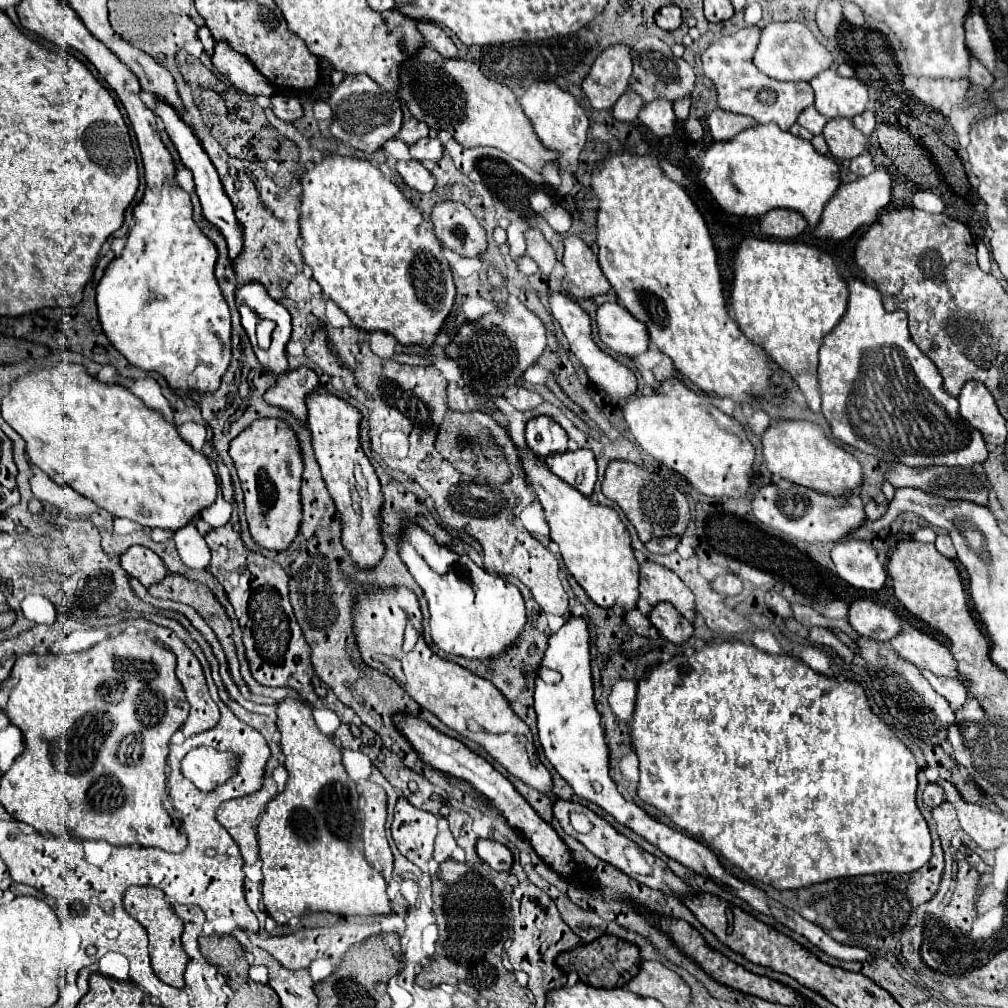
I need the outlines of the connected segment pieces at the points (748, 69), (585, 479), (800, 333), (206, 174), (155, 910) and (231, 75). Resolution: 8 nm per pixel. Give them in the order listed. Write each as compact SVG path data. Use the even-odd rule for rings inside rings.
M747 26L731 36L723 36L713 42L701 56L703 74L715 84L719 108L749 116L759 124L775 122L781 130L789 130L789 126L795 124L797 116L813 104L813 90L809 82L779 82L759 72L751 62L753 52L759 44L759 36L761 28Z
M567 450L563 454L551 454L545 458L545 464L555 476L579 490L583 496L589 498L593 494L593 486L597 480L597 464L591 450Z
M745 238L735 258L735 280L731 290L731 308L743 334L755 344L763 346L773 360L791 374L801 392L805 394L813 412L821 410L821 394L817 382L817 352L827 332L839 324L847 310L849 288L847 280L829 252L821 252L815 246L790 240Z
M157 100L157 108L155 108L155 114L161 116L161 120L165 122L165 130L169 134L169 138L173 140L175 148L179 150L181 154L181 160L183 164L193 172L195 176L195 186L197 186L197 196L201 200L201 208L203 208L203 216L207 222L211 222L215 228L221 230L221 234L225 236L227 240L227 246L229 246L229 260L235 262L239 258L239 254L243 252L243 226L239 224L237 216L235 216L235 210L233 210L233 204L229 200L229 196L225 194L223 190L223 184L219 180L219 174L217 170L213 168L209 156L205 154L199 138L193 134L193 130L181 120L181 116L177 116L177 112L173 112L173 108L169 108L169 104Z
M133 886L125 892L123 904L127 914L133 916L149 934L149 958L151 958L151 968L155 976L169 986L183 988L183 972L187 964L187 954L183 952L183 946L181 946L183 920L165 902L165 894L153 886Z
M219 42L211 56L211 62L223 76L229 78L233 86L243 90L245 94L273 96L273 86L267 84L267 80L263 80L261 74L257 74L257 70L245 56L231 50L229 44Z

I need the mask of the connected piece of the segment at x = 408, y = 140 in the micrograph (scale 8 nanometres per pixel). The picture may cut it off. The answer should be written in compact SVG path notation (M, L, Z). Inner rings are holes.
M403 106L403 126L401 126L401 132L397 134L399 140L403 140L407 146L415 144L419 138L427 136L429 134L429 128L425 122L419 122L417 118L411 116L411 112Z

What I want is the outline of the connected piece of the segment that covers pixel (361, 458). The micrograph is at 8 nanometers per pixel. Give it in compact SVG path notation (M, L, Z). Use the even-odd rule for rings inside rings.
M323 386L311 392L305 404L307 404L307 424L313 434L315 458L321 466L321 474L329 488L329 494L333 496L335 506L343 518L341 544L361 568L371 568L381 560L385 552L381 542L381 532L379 532L379 510L381 510L383 496L381 496L379 480L375 476L375 468L371 466L369 458L363 454L359 444L361 412L355 406L351 406L347 400L341 400L331 392L327 392ZM355 464L359 464L363 470L365 486L359 486L355 480L353 474Z

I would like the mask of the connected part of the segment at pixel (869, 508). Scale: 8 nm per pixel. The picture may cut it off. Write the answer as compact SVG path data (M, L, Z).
M873 500L865 504L865 514L869 520L877 520L887 512L887 504L875 504Z

